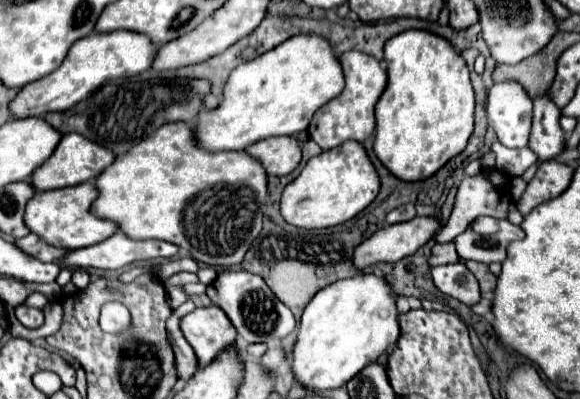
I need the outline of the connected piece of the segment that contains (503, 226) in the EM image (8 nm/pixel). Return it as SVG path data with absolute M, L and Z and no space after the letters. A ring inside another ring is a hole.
M480 217L472 225L492 225L498 227L494 233L478 233L472 227L468 231L460 233L454 239L456 251L460 259L472 259L472 261L482 261L482 263L492 263L492 261L504 261L506 247L522 237L522 231L518 225L512 225L508 219L494 219L494 217Z

